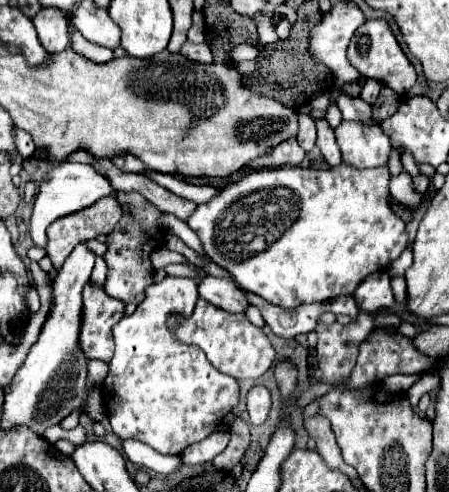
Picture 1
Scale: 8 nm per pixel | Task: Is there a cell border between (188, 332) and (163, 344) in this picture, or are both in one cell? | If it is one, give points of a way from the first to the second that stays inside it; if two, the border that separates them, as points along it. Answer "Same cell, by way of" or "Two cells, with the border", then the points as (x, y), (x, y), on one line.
Two cells, with the border (200, 298), (189, 316), (185, 314), (170, 314), (166, 318), (166, 326), (171, 332), (172, 338), (176, 339), (176, 342), (199, 347), (213, 364)

